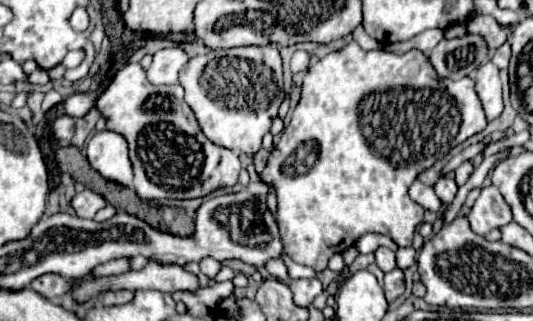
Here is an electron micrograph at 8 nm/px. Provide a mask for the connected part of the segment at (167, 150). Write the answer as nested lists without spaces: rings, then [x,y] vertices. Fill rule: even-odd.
[[[139,62],[127,64],[117,72],[109,88],[97,100],[97,108],[107,118],[107,128],[125,136],[135,172],[135,190],[139,198],[197,198],[219,186],[237,182],[239,156],[211,142],[203,132],[193,110],[183,100],[181,84],[155,86],[147,80]]]

